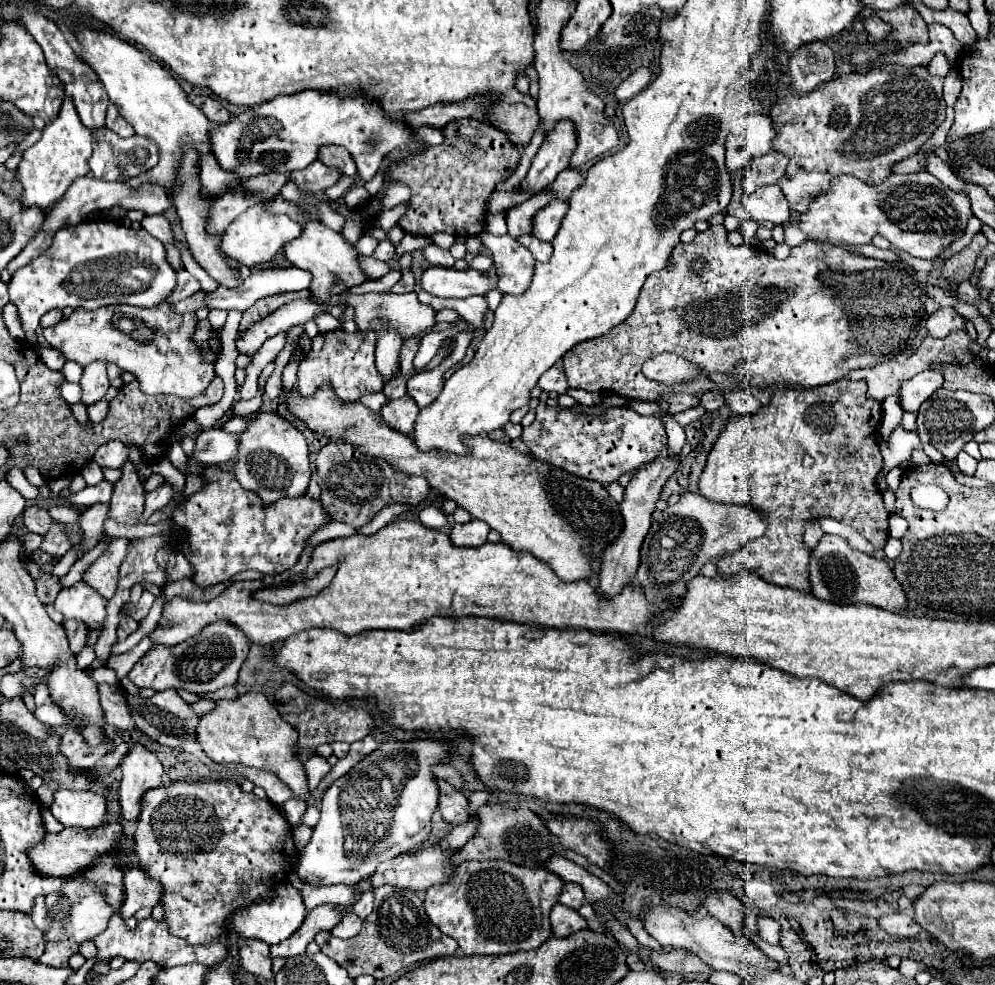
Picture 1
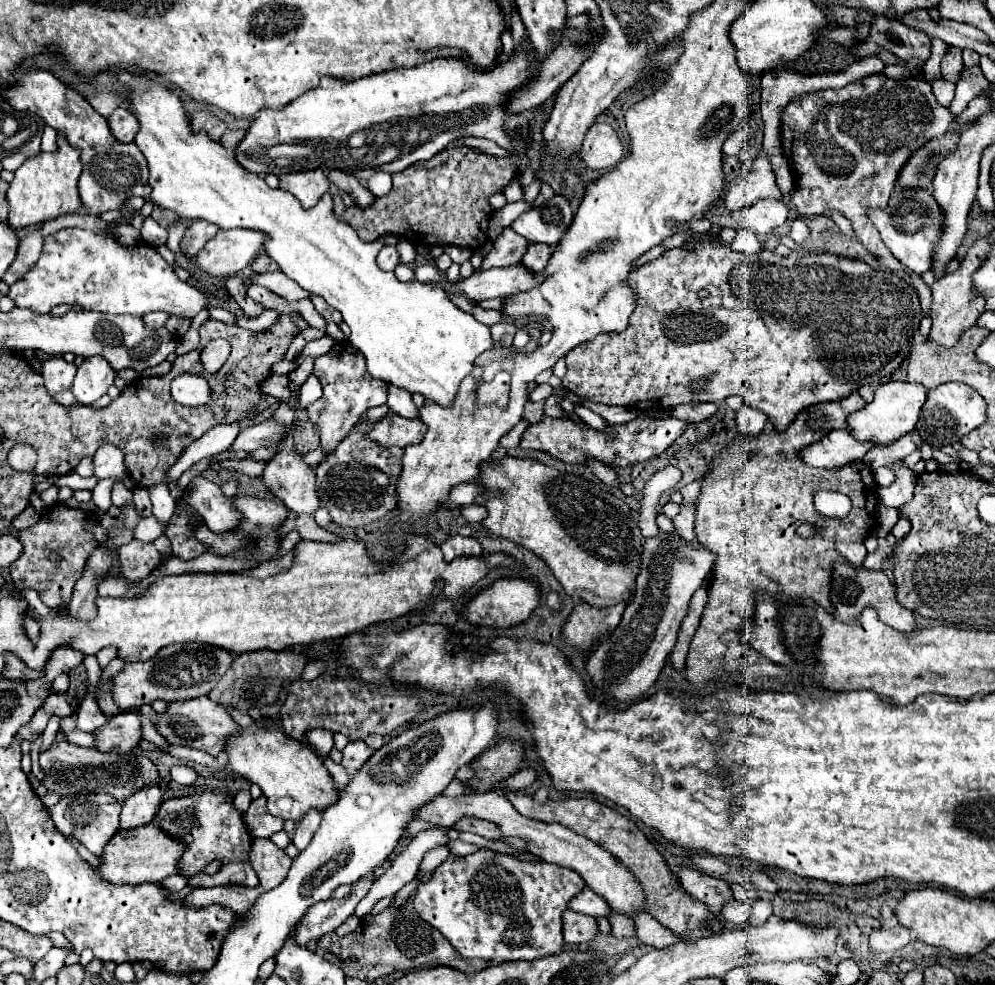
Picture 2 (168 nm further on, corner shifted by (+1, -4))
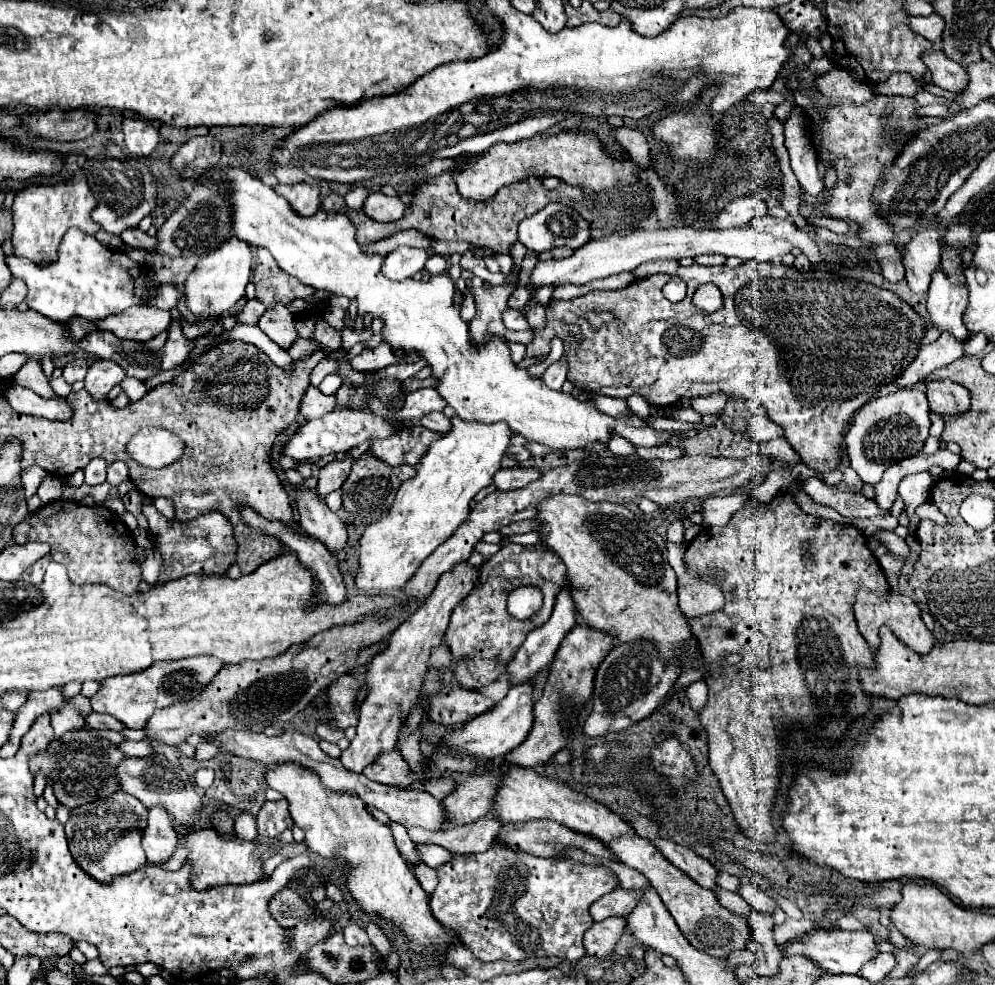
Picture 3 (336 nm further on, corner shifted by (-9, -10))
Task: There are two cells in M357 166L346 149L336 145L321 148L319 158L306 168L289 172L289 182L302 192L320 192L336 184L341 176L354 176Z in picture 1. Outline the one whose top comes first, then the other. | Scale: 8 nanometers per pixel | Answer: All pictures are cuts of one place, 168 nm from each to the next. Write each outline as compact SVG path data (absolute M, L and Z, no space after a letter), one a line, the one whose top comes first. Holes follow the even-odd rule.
M329 145L321 148L319 152L320 162L328 168L334 168L339 171L341 176L354 176L357 173L357 166L346 149L336 145Z
M316 159L313 164L309 164L306 168L289 172L288 177L289 182L298 187L298 190L317 193L336 184L341 175L339 175L339 171L326 167L323 162Z

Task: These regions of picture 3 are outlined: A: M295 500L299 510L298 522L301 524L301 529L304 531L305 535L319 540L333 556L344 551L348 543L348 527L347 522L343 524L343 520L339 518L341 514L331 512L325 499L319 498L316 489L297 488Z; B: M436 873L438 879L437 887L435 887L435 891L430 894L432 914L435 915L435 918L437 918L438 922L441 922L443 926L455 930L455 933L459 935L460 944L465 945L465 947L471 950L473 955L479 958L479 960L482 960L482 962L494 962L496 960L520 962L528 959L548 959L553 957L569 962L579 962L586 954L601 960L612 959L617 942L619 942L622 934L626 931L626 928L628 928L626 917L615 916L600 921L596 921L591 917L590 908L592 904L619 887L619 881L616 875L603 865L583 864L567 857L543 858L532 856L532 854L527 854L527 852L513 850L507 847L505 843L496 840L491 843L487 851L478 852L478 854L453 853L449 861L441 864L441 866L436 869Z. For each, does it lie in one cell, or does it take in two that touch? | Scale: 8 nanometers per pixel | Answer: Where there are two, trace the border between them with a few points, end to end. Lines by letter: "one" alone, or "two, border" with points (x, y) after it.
A: one
B: two, border (595, 920), (583, 934), (583, 948), (587, 953)

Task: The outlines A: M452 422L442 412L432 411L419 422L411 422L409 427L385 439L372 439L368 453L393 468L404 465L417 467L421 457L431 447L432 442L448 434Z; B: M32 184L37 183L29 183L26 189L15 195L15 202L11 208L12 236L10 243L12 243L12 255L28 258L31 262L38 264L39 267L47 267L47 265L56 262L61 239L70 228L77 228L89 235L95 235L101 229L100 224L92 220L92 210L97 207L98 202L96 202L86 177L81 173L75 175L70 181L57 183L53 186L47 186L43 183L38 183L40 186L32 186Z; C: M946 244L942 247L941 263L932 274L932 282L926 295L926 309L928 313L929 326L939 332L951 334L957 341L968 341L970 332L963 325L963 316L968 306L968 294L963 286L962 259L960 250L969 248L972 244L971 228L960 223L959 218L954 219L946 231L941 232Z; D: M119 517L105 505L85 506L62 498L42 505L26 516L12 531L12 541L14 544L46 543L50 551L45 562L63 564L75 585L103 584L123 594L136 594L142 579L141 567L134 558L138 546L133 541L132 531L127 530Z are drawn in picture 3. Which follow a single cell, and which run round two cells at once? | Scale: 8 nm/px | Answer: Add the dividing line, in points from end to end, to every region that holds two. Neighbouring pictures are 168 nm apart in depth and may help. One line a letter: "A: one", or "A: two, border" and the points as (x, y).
A: two, border (419, 422), (424, 427), (437, 431), (441, 435)
B: one
C: one
D: one

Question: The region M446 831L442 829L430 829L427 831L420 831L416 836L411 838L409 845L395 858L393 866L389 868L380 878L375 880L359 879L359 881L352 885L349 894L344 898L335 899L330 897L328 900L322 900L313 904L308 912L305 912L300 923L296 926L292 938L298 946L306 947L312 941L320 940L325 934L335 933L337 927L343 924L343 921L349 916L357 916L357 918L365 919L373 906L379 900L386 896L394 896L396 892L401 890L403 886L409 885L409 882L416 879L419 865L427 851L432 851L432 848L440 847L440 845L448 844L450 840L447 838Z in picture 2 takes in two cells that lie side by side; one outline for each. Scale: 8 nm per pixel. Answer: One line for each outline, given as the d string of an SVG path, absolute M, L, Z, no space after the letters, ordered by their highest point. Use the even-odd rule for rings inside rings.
M430 829L420 831L411 838L409 845L395 858L393 866L374 881L355 909L354 916L365 919L379 900L386 896L394 896L403 886L409 885L409 882L416 879L425 853L432 851L432 848L448 844L450 840L447 837L445 830Z
M359 879L352 885L349 894L341 900L330 897L328 900L313 904L292 933L293 941L298 946L306 947L308 943L320 940L325 934L335 933L346 918L355 915L355 909L369 892L372 884L373 880Z

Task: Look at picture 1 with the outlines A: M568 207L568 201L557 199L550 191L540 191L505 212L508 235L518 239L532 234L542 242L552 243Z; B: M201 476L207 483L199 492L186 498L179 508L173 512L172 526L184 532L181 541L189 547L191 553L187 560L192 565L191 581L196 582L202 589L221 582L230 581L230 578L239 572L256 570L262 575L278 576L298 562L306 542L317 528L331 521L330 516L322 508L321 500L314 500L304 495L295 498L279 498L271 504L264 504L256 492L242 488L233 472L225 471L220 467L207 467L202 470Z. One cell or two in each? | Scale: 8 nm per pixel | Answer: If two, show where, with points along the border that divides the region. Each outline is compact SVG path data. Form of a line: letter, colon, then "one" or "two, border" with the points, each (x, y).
A: two, border (555, 199), (551, 199), (533, 215), (530, 224), (531, 233)
B: one

